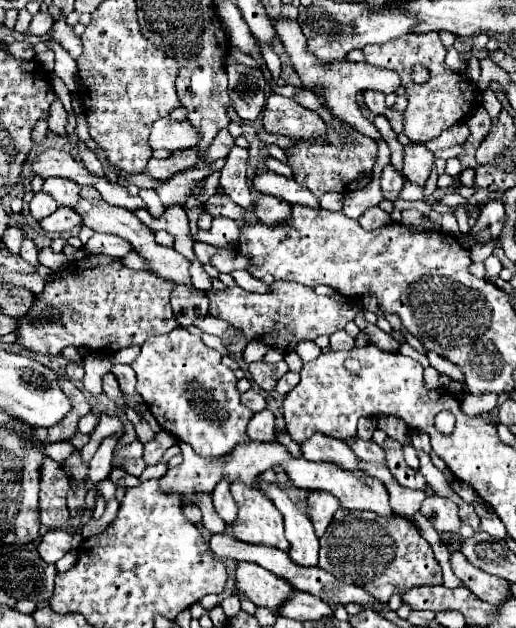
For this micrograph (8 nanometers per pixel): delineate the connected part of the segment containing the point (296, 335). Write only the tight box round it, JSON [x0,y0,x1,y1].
[208,280,362,352]

